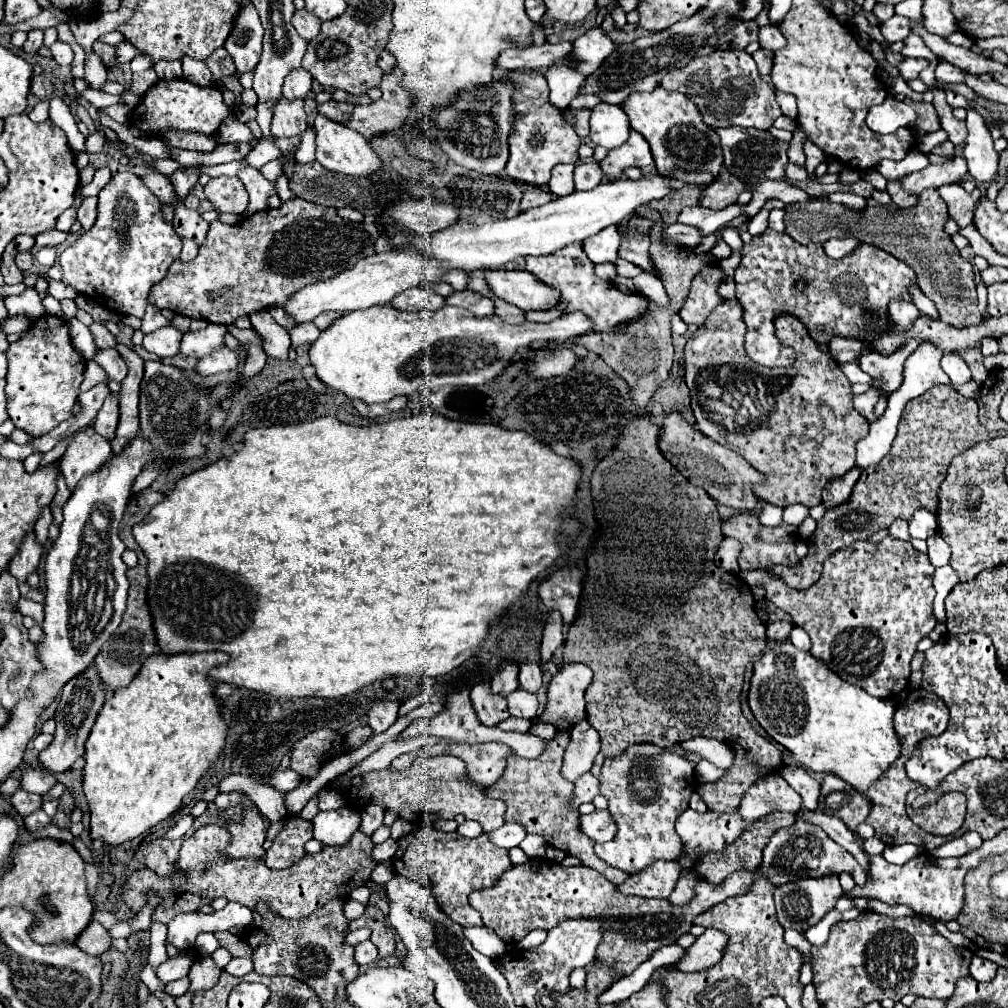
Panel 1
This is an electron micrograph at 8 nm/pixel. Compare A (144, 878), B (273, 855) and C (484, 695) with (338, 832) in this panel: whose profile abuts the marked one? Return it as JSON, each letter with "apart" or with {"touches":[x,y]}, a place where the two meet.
{"A":{"touches":[342,844]},"B":{"touches":[311,829]},"C":"apart"}

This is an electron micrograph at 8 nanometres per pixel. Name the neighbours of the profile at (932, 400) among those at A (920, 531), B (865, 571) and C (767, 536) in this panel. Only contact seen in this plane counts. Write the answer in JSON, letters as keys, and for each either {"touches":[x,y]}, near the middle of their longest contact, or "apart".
{"A":{"touches":[926,511]},"B":{"touches":[821,568]},"C":{"touches":[786,566]}}

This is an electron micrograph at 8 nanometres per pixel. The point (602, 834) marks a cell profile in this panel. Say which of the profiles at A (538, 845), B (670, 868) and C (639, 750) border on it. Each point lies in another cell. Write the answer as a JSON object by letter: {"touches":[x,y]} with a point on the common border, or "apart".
{"A":"apart","B":"apart","C":{"touches":[615,826]}}

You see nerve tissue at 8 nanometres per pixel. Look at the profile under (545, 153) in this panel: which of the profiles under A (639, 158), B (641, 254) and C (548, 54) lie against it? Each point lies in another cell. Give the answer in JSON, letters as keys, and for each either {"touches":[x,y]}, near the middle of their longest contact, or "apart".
{"A":"apart","B":"apart","C":{"touches":[522,70]}}

